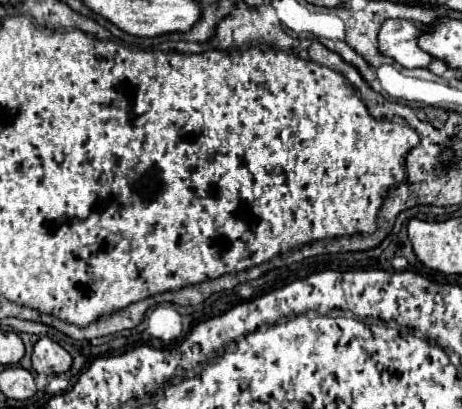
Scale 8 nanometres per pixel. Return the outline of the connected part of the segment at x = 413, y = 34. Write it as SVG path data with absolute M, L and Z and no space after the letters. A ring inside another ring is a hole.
M386 20L378 34L380 52L394 58L404 68L428 68L434 58L418 46L422 34L424 30L416 22Z

